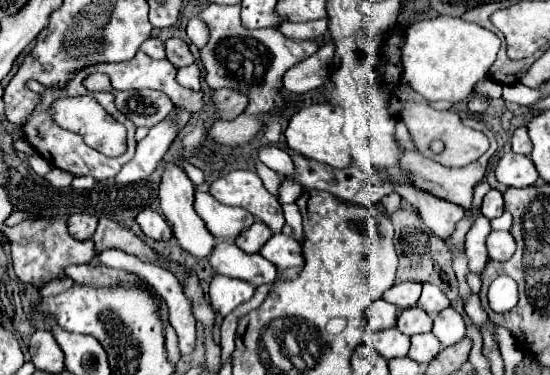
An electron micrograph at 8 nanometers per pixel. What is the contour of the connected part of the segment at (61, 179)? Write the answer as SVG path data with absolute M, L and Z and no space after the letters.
M53 168L53 170L45 176L45 180L49 180L55 188L67 188L67 186L71 186L73 176L69 176L67 172L63 172L63 170L59 170L59 168Z

